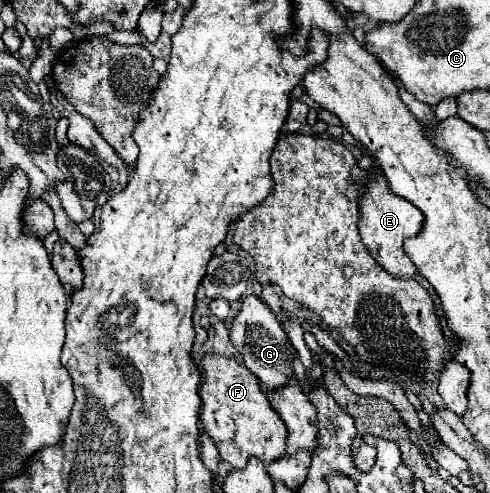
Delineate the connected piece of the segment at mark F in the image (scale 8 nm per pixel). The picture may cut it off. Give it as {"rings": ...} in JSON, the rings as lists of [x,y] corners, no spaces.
{"rings":[[[206,355],[202,359],[204,383],[200,387],[202,411],[200,421],[206,435],[214,441],[220,457],[234,469],[244,469],[250,457],[272,463],[286,453],[288,429],[282,417],[272,409],[256,375],[252,375],[234,357]]]}

